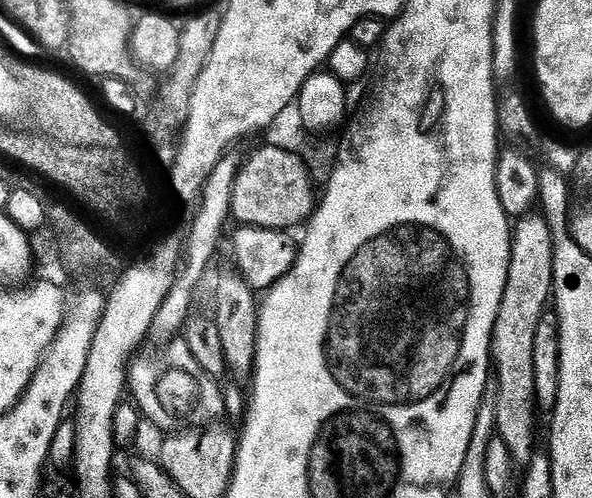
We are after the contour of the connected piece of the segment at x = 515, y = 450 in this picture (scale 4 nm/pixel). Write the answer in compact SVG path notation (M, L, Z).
M527 213L514 225L511 240L510 266L507 271L501 306L494 320L491 335L491 358L493 374L497 376L496 435L501 438L509 452L512 467L525 468L534 455L535 412L537 413L536 374L534 373L533 347L537 327L548 309L554 284L553 254L555 246L543 215Z

